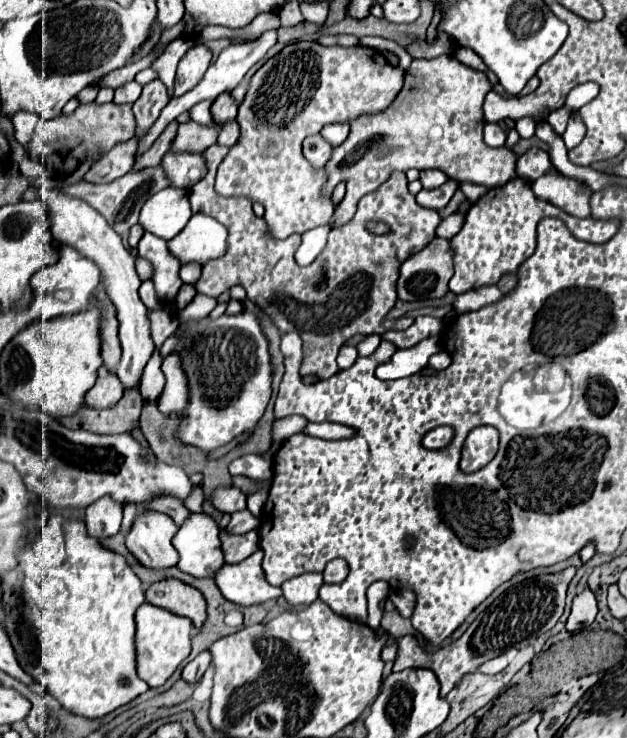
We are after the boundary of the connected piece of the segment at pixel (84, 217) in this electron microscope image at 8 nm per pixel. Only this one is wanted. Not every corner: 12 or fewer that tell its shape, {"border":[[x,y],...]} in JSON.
{"border":[[30,185],[58,243],[96,261],[120,323],[124,387],[154,353],[136,259],[104,217]]}

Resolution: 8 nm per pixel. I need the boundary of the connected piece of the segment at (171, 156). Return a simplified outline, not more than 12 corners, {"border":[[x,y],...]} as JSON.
{"border":[[166,153],[170,187],[190,189],[206,173],[198,153]]}

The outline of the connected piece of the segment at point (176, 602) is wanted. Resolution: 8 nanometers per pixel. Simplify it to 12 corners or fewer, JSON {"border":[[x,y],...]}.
{"border":[[162,579],[146,601],[192,619],[206,617],[202,593],[180,579]]}

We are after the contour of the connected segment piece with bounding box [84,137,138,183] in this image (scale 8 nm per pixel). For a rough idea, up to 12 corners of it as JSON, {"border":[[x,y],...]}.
{"border":[[136,137],[116,145],[84,175],[112,183],[134,165]]}

